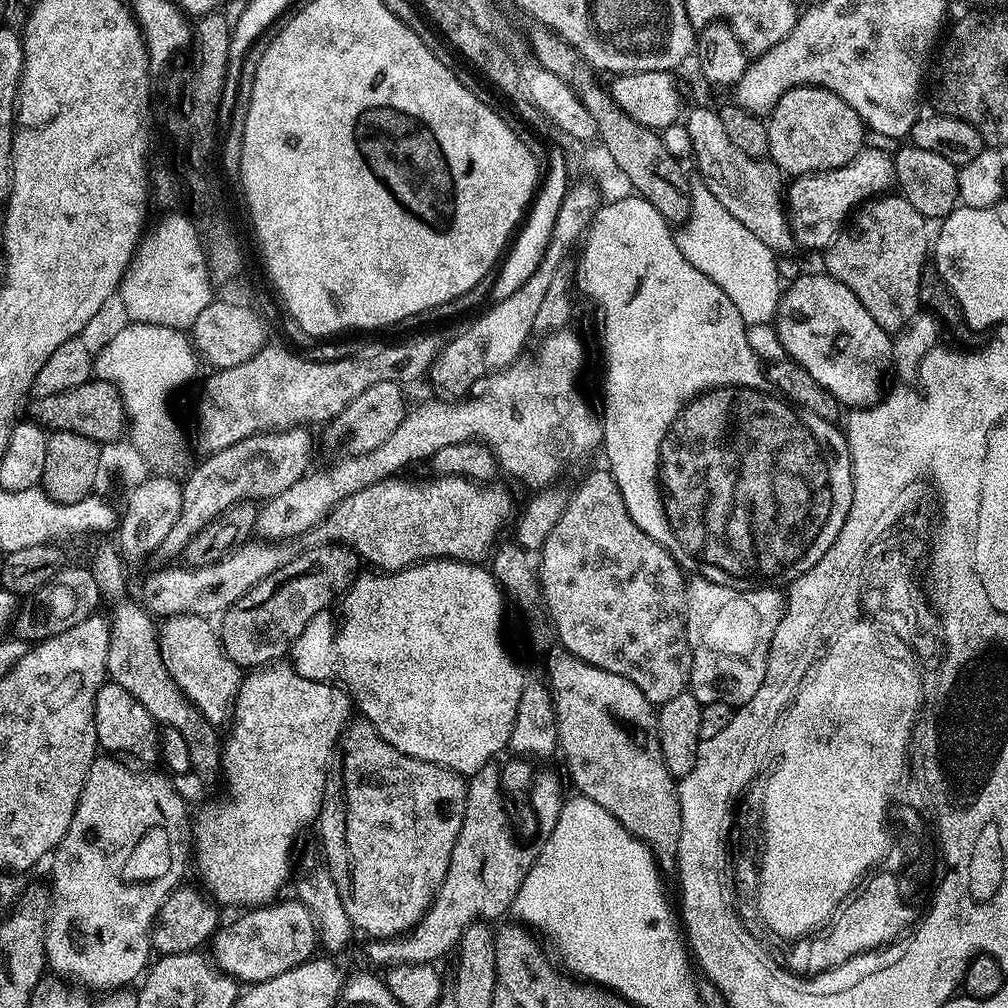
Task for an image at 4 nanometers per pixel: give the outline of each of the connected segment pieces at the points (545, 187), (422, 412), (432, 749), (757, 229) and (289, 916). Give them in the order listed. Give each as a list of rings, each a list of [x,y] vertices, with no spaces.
[[[556,150],[549,151],[546,175],[548,177],[545,180],[543,177],[542,183],[539,185],[526,213],[526,219],[523,221],[522,227],[515,233],[514,239],[511,241],[510,247],[495,273],[495,276],[497,276],[496,281],[492,284],[491,297],[493,301],[505,300],[514,294],[515,290],[518,290],[518,286],[522,286],[522,282],[526,282],[526,278],[530,278],[530,274],[534,274],[538,262],[542,262],[542,254],[550,242],[550,230],[554,230],[554,222],[558,218],[558,210],[562,206],[563,196],[570,187],[568,164],[564,161],[562,153],[556,152]]]
[[[543,347],[539,349],[538,358],[533,364],[517,362],[509,364],[501,372],[493,372],[487,377],[485,392],[477,391],[476,400],[466,398],[462,404],[422,404],[418,408],[405,411],[404,421],[374,450],[361,456],[347,456],[340,458],[337,464],[322,472],[309,471],[290,490],[282,490],[282,494],[273,496],[259,509],[256,518],[256,532],[261,537],[270,540],[290,540],[300,538],[300,535],[311,533],[312,529],[328,515],[328,511],[342,498],[350,494],[358,494],[366,486],[374,486],[378,482],[395,477],[407,464],[416,464],[419,460],[431,461],[444,446],[454,446],[468,441],[487,445],[495,456],[501,473],[521,480],[530,490],[551,489],[555,480],[563,472],[576,468],[592,451],[601,447],[604,439],[604,426],[599,415],[592,413],[590,405],[584,401],[579,392],[578,382],[564,382],[564,352],[547,352]]]
[[[425,560],[423,564],[403,568],[401,572],[364,575],[357,575],[356,581],[348,587],[331,611],[319,612],[310,620],[306,630],[302,630],[299,638],[292,643],[291,667],[302,678],[335,682],[347,689],[355,707],[364,711],[361,712],[363,719],[372,724],[380,737],[394,746],[394,750],[402,750],[402,754],[410,758],[440,764],[452,772],[459,772],[465,778],[472,777],[478,770],[493,763],[500,751],[508,748],[508,739],[514,730],[514,718],[518,714],[518,698],[522,698],[522,686],[526,679],[526,673],[516,665],[515,658],[504,645],[504,592],[487,567],[479,563],[466,564],[463,560]]]
[[[692,108],[683,125],[690,136],[691,159],[696,159],[696,168],[704,179],[702,184],[706,191],[718,198],[722,206],[766,246],[773,250],[787,249],[784,247],[787,244],[791,245],[793,238],[782,205],[782,184],[780,188],[782,173],[779,166],[768,158],[755,160],[742,154],[742,150],[738,150],[738,146],[734,146],[734,142],[726,138],[719,111]]]
[[[295,898],[282,900],[245,911],[248,913],[238,917],[233,924],[225,923],[210,941],[215,961],[229,976],[240,982],[245,980],[245,985],[276,978],[317,955],[318,925],[312,911]]]

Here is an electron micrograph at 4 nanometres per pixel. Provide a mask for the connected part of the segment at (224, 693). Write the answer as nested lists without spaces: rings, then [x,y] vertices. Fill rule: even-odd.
[[[169,616],[159,625],[158,637],[160,643],[160,654],[166,670],[170,672],[170,678],[180,687],[185,699],[189,701],[200,712],[201,716],[213,726],[221,726],[233,719],[236,706],[236,696],[240,693],[240,681],[242,670],[224,653],[220,645],[220,638],[213,621],[206,616]]]

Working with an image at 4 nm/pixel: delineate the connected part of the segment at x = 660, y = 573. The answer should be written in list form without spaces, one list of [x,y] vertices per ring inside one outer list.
[[[600,466],[597,472],[590,473],[577,486],[576,493],[567,497],[565,510],[558,518],[553,530],[550,531],[549,537],[541,546],[538,555],[542,604],[550,617],[553,628],[555,628],[556,639],[564,644],[566,650],[570,650],[570,654],[574,654],[578,659],[584,660],[596,668],[610,670],[610,674],[622,674],[622,678],[634,682],[634,686],[638,686],[638,690],[642,690],[642,694],[653,706],[670,702],[670,698],[686,691],[692,678],[692,651],[688,645],[688,607],[686,606],[688,586],[685,573],[674,557],[658,542],[654,542],[654,538],[650,538],[644,533],[634,522],[634,518],[630,518],[630,514],[626,510],[626,502],[616,485],[616,479],[612,477],[612,473],[608,471],[607,467]]]

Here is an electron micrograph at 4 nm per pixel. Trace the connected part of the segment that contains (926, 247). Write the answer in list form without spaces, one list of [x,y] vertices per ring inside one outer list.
[[[881,194],[863,204],[853,211],[852,215],[844,221],[832,243],[823,253],[827,275],[833,276],[862,306],[866,306],[870,318],[878,322],[885,332],[897,333],[917,315],[916,308],[920,303],[920,278],[926,271],[924,259],[930,256],[930,232],[928,236],[929,221],[906,198],[899,194]]]

